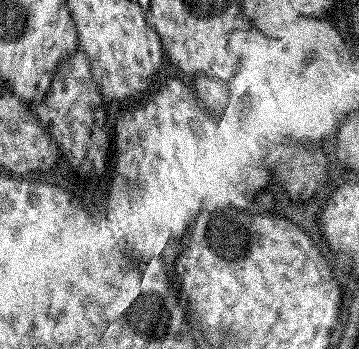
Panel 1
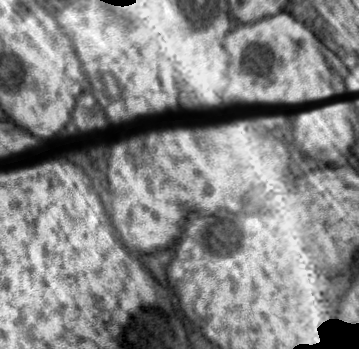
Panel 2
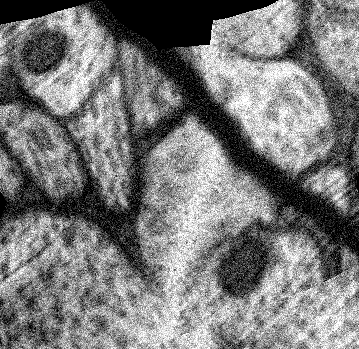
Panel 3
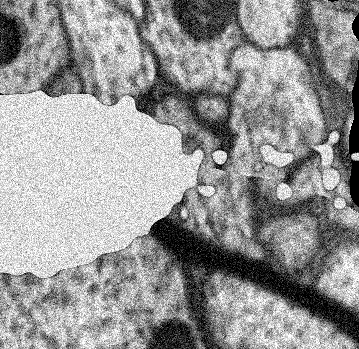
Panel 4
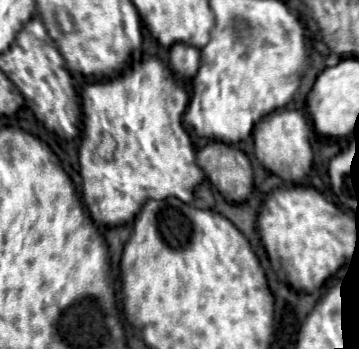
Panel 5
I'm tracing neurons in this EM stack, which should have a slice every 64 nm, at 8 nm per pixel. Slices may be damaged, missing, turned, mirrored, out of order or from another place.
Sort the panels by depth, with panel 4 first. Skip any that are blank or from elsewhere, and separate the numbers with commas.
4, 1, 3, 5, 2

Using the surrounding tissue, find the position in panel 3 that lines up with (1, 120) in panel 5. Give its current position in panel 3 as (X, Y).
(70, 202)

